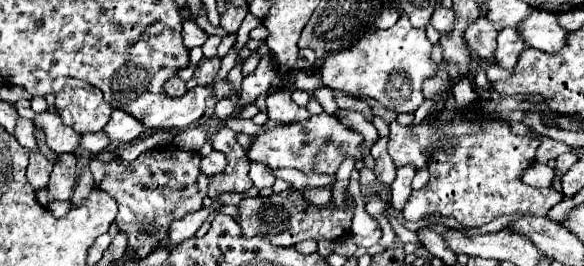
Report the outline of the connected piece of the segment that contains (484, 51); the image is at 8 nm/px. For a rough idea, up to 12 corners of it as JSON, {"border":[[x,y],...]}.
{"border":[[480,17],[466,29],[466,43],[480,59],[496,51],[496,29]]}

